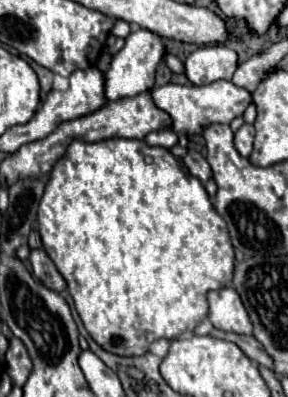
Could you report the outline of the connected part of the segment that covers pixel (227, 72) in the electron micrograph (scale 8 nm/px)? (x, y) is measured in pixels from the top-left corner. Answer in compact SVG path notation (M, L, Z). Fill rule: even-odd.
M224 45L200 47L188 55L184 63L184 73L194 85L206 85L220 79L232 79L236 71L236 51Z

